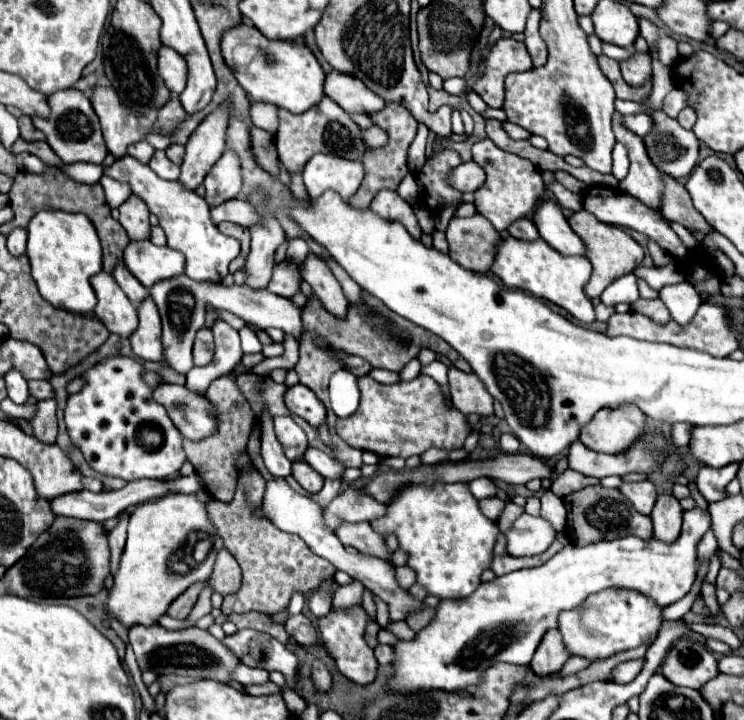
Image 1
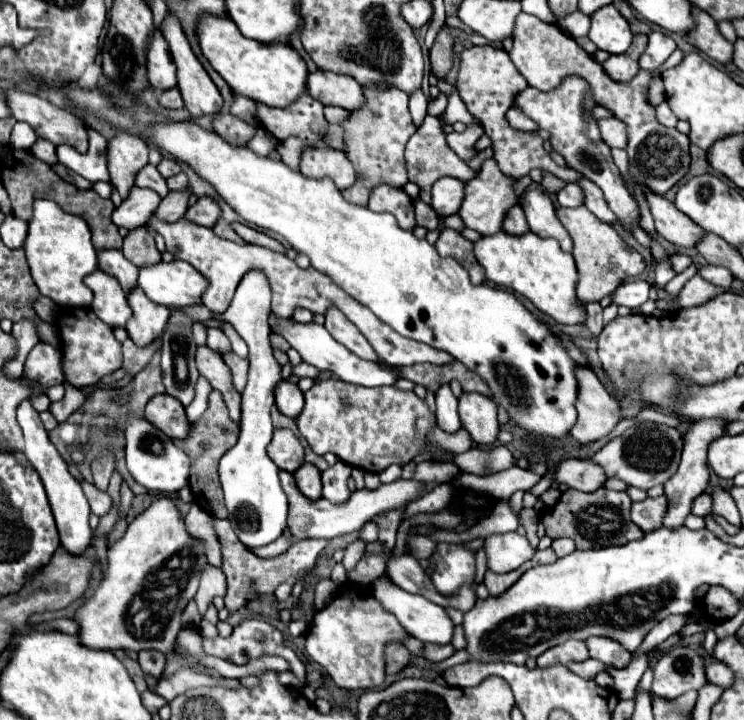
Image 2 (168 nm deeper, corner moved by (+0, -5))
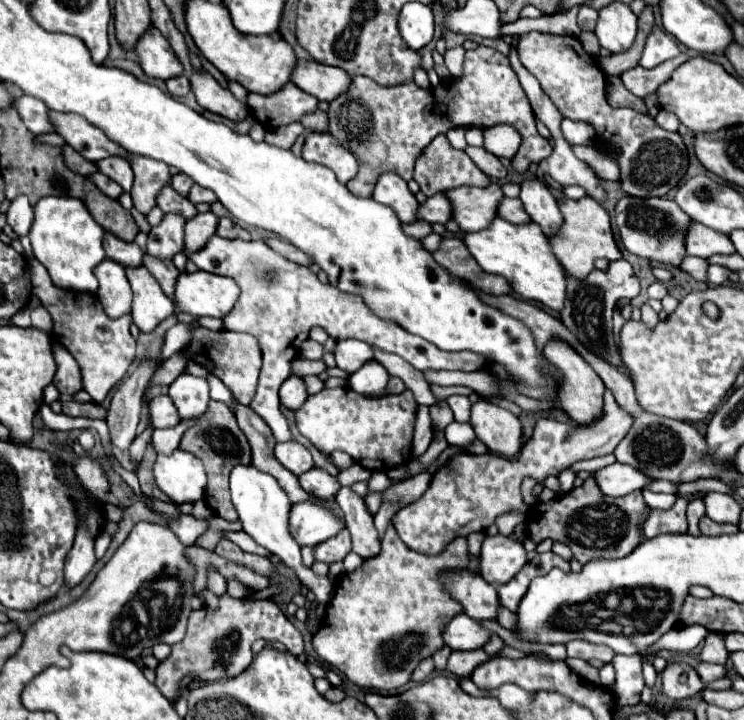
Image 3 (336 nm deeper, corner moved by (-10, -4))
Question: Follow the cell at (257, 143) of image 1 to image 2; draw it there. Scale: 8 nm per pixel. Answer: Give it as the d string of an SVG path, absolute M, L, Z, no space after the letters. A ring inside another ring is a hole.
M221 114L213 120L213 128L217 130L217 134L225 140L229 140L229 144L237 144L237 146L247 146L247 142L255 136L255 126L231 116L231 114Z

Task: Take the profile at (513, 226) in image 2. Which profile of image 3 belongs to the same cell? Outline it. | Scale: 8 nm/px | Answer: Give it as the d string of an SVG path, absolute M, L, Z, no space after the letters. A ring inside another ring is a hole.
M507 197L501 199L501 203L497 205L497 215L509 223L529 223L531 221L519 199L507 199Z

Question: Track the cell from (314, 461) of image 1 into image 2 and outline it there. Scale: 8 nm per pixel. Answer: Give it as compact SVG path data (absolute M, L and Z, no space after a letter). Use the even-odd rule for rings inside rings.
M337 460L337 464L333 464L327 470L323 470L321 472L323 496L329 502L335 502L335 504L345 502L345 498L349 498L349 494L351 494L349 486L347 486L349 476L351 476L351 466L341 462L341 460Z

